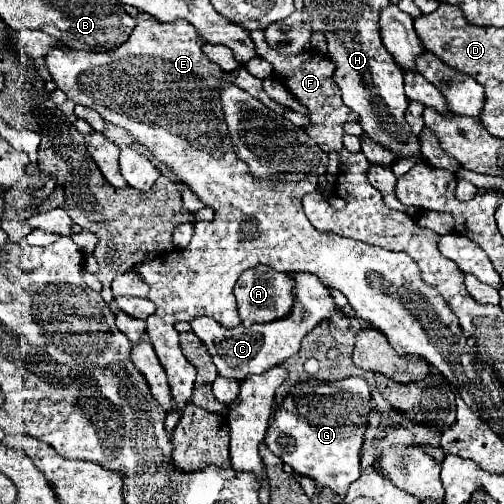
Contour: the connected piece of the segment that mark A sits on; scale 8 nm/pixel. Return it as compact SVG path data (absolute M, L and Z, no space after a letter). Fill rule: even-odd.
M258 265L244 271L242 277L238 277L234 295L244 327L250 327L252 323L268 323L272 319L284 317L288 313L288 307L292 307L292 277L268 265Z

